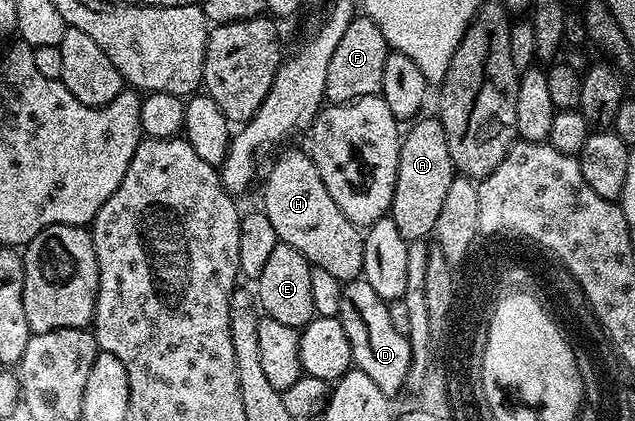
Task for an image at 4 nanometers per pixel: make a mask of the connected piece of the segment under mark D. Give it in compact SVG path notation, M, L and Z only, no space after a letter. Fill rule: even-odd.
M360 277L344 284L338 317L351 343L356 368L370 376L386 397L394 398L408 382L411 347L408 336L392 326L388 302L379 298L365 278Z

